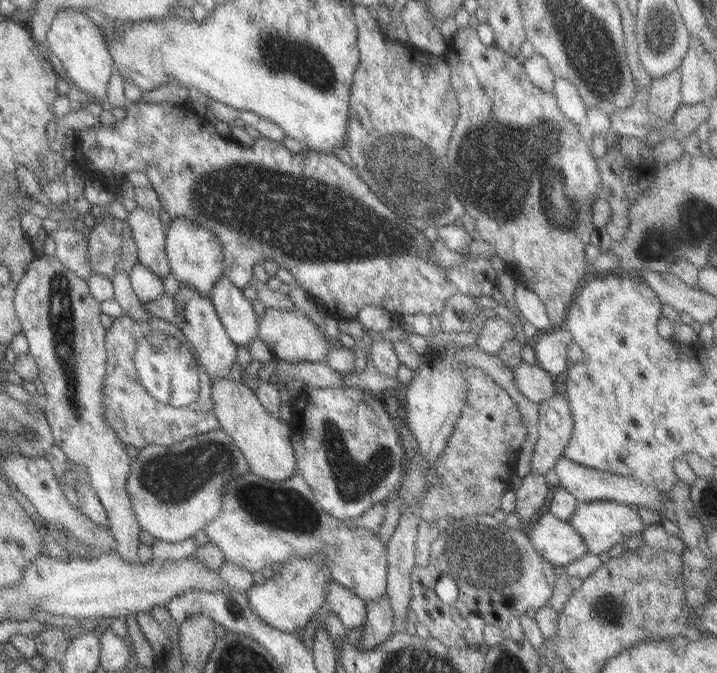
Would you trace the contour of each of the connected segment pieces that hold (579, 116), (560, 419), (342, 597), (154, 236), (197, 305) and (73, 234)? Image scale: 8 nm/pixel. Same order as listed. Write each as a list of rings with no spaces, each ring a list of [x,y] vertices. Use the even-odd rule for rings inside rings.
[[[556,76],[552,93],[557,100],[559,109],[570,122],[578,125],[587,120],[588,108],[582,102],[577,88],[574,88],[570,82]]]
[[[557,391],[539,404],[538,411],[539,437],[533,446],[530,472],[546,475],[563,456],[574,425],[568,399]]]
[[[337,582],[327,587],[325,604],[326,611],[334,613],[347,630],[360,627],[366,622],[366,602]]]
[[[138,206],[128,212],[127,224],[137,246],[138,260],[158,278],[165,279],[171,272],[165,253],[166,227],[158,215]]]
[[[181,284],[178,294],[174,296],[174,303],[176,304],[177,314],[174,319],[174,325],[183,332],[186,343],[192,349],[196,361],[201,364],[201,367],[209,376],[211,384],[212,380],[226,378],[232,368],[232,364],[237,359],[237,344],[232,342],[227,335],[210,298],[200,295]]]
[[[64,227],[52,230],[55,243],[55,259],[72,274],[88,280],[93,272],[88,260],[88,240],[80,231]]]

